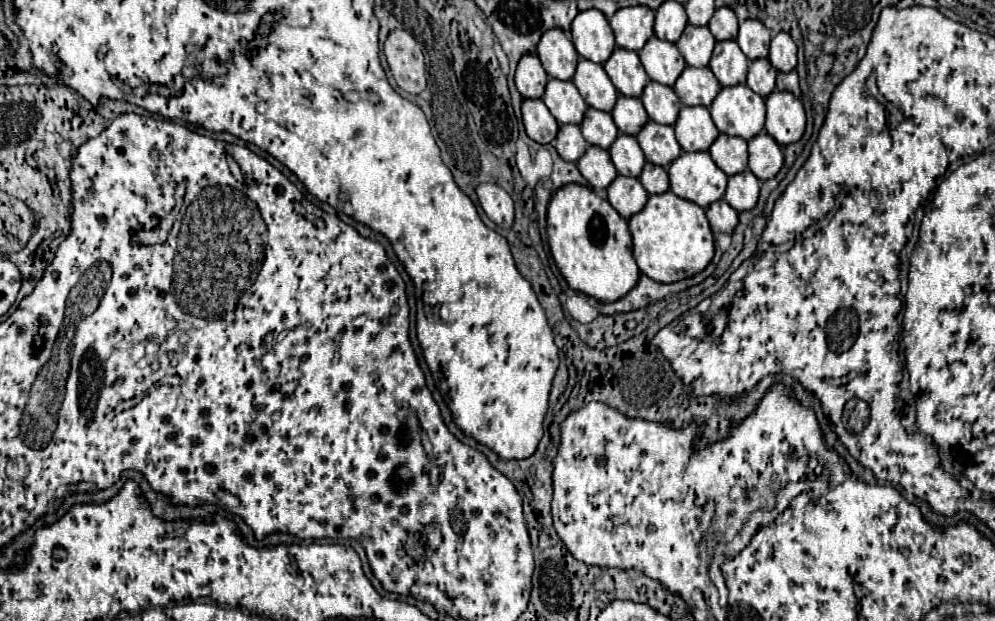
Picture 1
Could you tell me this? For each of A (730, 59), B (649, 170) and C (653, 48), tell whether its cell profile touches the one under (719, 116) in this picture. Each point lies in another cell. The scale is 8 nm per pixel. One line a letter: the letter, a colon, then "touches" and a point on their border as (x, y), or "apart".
A: touches (733, 85)
B: apart
C: apart

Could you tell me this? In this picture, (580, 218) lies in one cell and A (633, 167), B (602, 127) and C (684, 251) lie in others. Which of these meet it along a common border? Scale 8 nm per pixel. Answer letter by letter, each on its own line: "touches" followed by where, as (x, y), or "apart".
A: apart
B: apart
C: touches (632, 247)

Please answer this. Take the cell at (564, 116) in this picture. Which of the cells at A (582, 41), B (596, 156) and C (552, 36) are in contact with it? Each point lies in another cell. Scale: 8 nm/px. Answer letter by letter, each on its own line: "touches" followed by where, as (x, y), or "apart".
A: apart
B: apart
C: touches (559, 79)

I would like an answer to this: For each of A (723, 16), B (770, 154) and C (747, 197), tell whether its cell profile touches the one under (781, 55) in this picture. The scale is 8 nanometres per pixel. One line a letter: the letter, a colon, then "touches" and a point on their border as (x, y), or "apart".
A: apart
B: apart
C: apart

